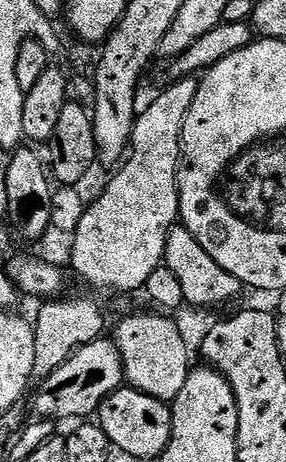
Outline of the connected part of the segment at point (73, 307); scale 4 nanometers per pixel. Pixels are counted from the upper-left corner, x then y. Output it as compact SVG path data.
M58 297L40 304L37 319L32 320L35 333L35 369L34 380L40 381L51 377L59 365L63 365L79 349L91 341L102 338L105 319L101 316L101 307L93 299L65 299Z

